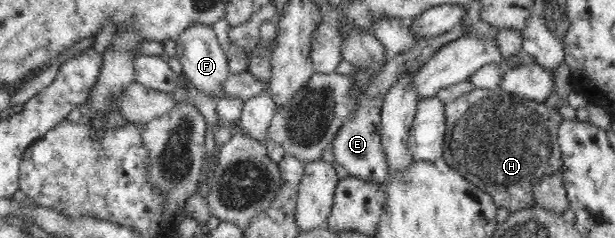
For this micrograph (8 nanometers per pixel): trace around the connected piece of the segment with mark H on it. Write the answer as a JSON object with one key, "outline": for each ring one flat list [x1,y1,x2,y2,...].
{"outline":[[475,87,470,93,445,103,444,107,446,133,442,146,442,159,481,191,488,192,497,208,506,208,510,214,520,209,535,208,534,185,538,185,545,175,564,171,560,144,557,140,559,123,563,119,556,108,498,87,490,90]]}

